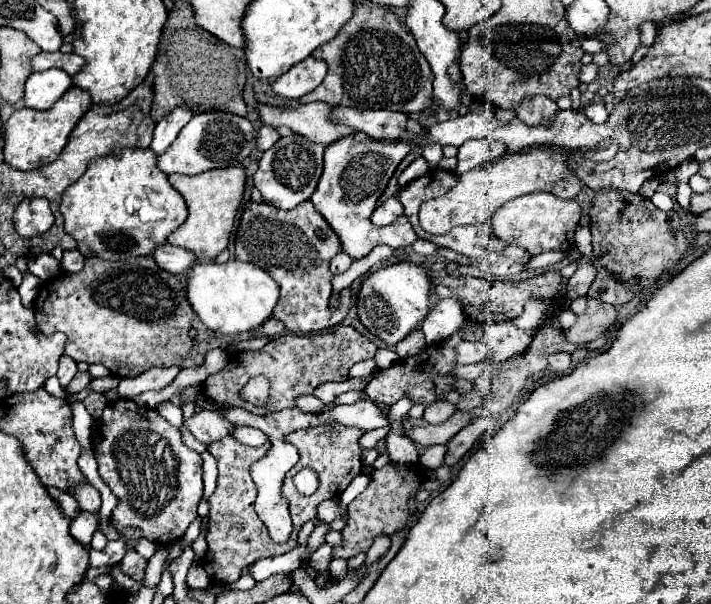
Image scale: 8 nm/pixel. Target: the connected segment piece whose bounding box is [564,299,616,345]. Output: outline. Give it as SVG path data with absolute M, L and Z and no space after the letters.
M588 299L588 309L584 315L578 315L576 323L564 331L570 343L588 343L604 335L610 327L616 325L616 311L612 305Z

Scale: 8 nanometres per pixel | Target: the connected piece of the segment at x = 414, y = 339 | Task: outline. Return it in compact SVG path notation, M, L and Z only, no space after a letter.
M416 331L412 337L406 337L404 341L400 341L400 345L396 345L396 353L400 359L404 359L404 357L412 357L412 355L420 353L424 347L426 347L424 335L420 331Z

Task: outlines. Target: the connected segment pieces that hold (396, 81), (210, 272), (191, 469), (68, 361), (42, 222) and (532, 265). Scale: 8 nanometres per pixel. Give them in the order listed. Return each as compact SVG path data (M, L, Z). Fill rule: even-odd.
M356 3L350 25L328 43L316 49L314 57L328 63L328 75L312 93L300 97L300 103L326 101L358 109L390 109L408 115L422 113L432 105L432 69L420 53L414 35L396 15L374 3Z
M236 259L222 265L196 263L188 277L188 301L192 301L192 309L196 309L200 321L212 331L230 337L262 327L264 321L272 317L278 303L278 291L276 281L264 269Z
M118 399L108 403L102 415L102 445L98 459L98 471L108 483L112 493L120 499L112 513L116 531L124 527L138 527L154 543L180 541L188 525L198 517L198 503L202 499L202 457L180 441L180 433L156 409L140 407L130 399Z
M62 355L60 361L58 361L58 373L56 373L56 377L60 379L60 385L62 387L68 385L72 381L74 373L76 373L76 361L68 355Z
M44 199L22 201L14 213L16 231L24 237L34 237L44 233L54 223L54 215Z
M549 251L533 256L526 264L528 269L547 269L553 267L568 255L568 252Z

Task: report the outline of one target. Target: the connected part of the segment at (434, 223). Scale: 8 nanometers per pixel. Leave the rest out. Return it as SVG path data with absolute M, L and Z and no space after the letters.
M528 149L518 153L506 153L504 157L500 157L490 165L476 167L460 175L458 185L452 187L446 195L426 201L420 207L420 223L428 233L444 235L460 225L476 225L490 221L492 215L502 205L520 195L548 191L562 199L576 199L576 195L582 189L582 181L568 167L570 159L574 157L566 157L558 149Z

